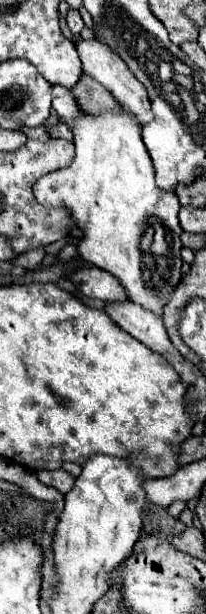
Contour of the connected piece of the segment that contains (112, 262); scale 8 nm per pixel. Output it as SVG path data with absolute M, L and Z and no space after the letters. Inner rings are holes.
M54 85L52 89L52 109L60 115L60 121L68 123L74 131L76 157L70 167L62 171L48 173L34 183L34 197L46 207L68 209L70 219L82 229L82 239L76 245L82 261L106 269L110 275L122 281L128 301L138 303L152 313L162 317L164 305L170 301L174 289L182 279L182 257L180 257L180 235L184 233L178 221L180 203L174 193L162 191L154 183L154 167L150 155L140 137L140 125L136 117L128 111L108 111L98 117L90 117L78 109L78 103L70 95L70 89ZM148 217L162 221L166 229L172 231L170 249L170 277L166 279L166 293L158 293L148 287L142 279L142 251L140 237Z

